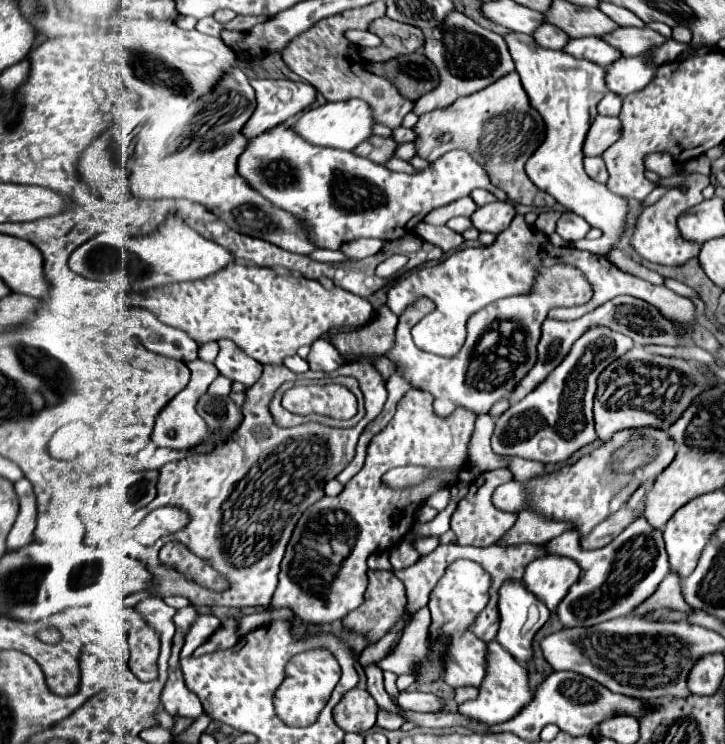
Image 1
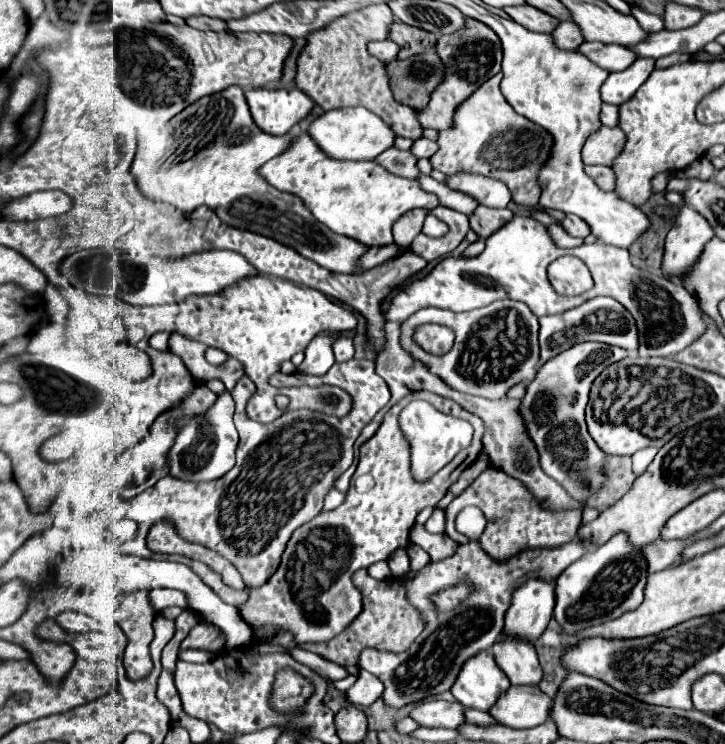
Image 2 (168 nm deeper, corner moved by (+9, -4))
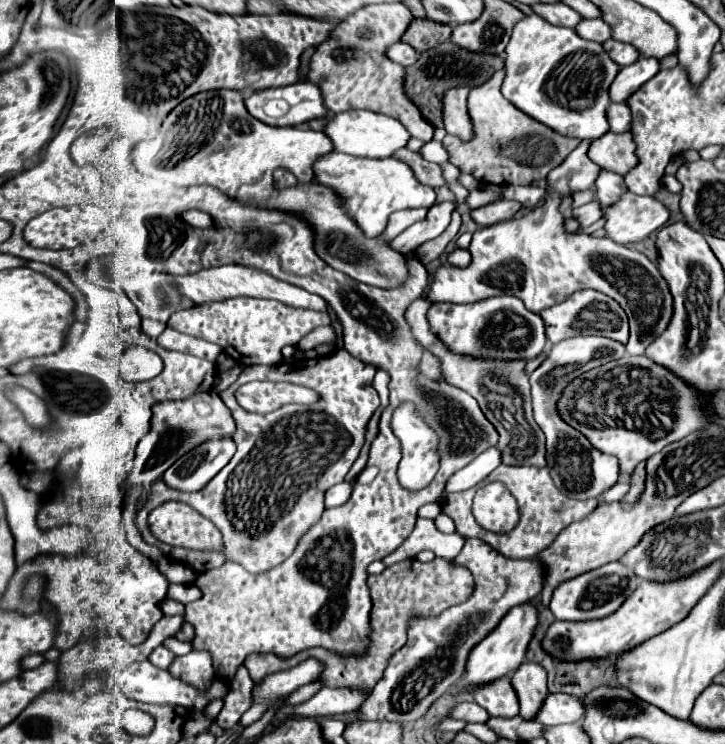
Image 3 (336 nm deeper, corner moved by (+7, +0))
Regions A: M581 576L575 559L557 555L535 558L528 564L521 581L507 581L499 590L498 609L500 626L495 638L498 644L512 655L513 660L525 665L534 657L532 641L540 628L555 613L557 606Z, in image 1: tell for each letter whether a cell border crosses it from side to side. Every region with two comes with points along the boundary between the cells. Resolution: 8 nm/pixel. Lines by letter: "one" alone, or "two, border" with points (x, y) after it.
A: two, border (521, 580), (536, 596), (551, 612)

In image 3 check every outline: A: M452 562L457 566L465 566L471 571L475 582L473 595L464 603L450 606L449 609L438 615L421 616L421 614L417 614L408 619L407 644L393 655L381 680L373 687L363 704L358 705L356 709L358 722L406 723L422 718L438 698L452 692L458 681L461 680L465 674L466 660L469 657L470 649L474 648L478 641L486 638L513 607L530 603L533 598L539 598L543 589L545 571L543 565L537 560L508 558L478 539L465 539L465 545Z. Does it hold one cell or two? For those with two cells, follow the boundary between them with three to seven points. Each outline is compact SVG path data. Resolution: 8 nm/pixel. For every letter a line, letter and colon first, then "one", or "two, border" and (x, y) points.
A: one

